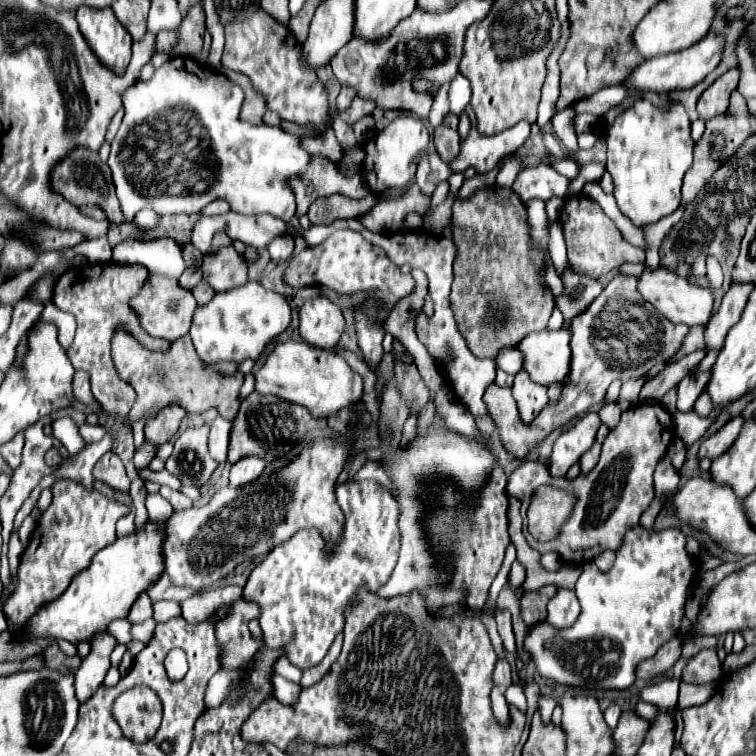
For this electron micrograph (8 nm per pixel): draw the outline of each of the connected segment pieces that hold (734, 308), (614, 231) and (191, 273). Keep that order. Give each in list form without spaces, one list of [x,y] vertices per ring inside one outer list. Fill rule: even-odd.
[[[751,284],[731,286],[727,290],[727,294],[723,296],[721,308],[711,316],[709,324],[705,324],[705,346],[707,346],[707,350],[723,348],[723,340],[725,340],[729,328],[739,320],[751,290],[753,290]]]
[[[573,194],[565,200],[561,208],[561,226],[563,234],[567,234],[567,252],[569,262],[575,272],[587,274],[591,278],[599,278],[601,274],[611,272],[623,262],[645,262],[645,252],[633,244],[629,244],[615,222],[603,212],[603,208],[585,194]]]
[[[187,268],[187,270],[183,272],[183,276],[179,278],[179,284],[181,284],[183,288],[193,288],[199,278],[201,278],[201,270],[199,270],[199,268]]]

